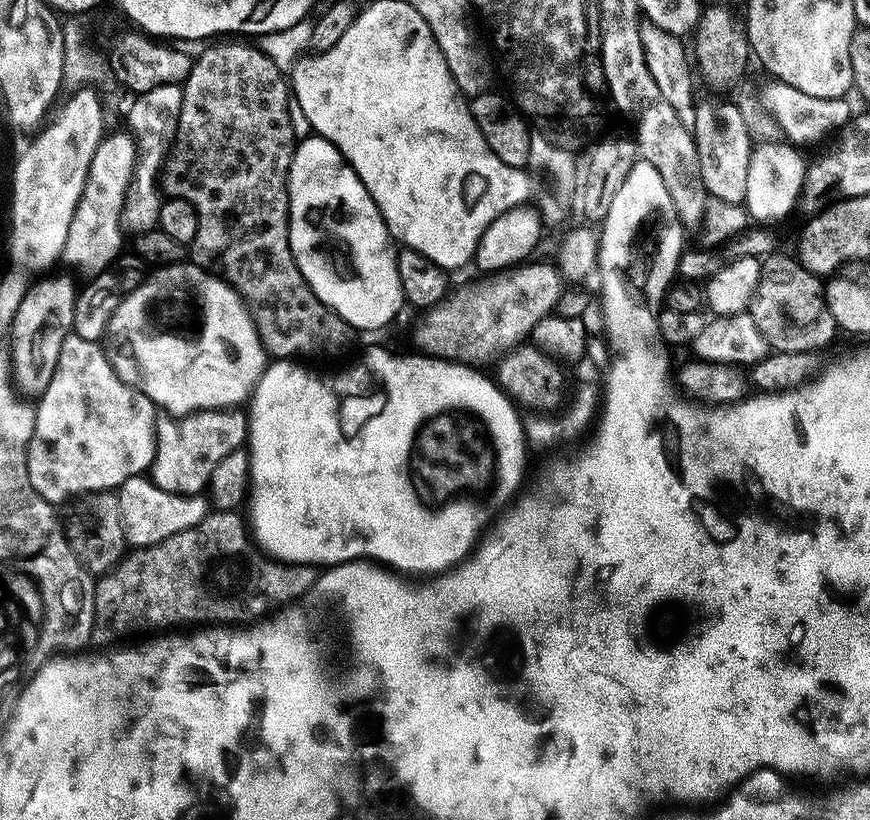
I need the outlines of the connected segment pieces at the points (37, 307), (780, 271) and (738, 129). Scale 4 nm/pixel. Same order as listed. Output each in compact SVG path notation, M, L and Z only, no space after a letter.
M56 276L53 280L48 279L41 279L29 289L10 325L11 379L20 392L22 390L33 398L43 394L58 366L58 354L62 354L62 342L72 332L72 319L78 299L75 288L64 277Z
M778 255L763 257L760 281L750 305L754 326L758 326L758 330L766 338L769 349L815 354L819 348L826 347L838 333L837 325L828 312L825 281L804 268L795 255Z
M733 102L704 105L701 103L696 112L697 121L691 129L698 146L698 162L702 166L704 188L711 199L743 205L748 199L750 158L754 140L747 133L738 106Z

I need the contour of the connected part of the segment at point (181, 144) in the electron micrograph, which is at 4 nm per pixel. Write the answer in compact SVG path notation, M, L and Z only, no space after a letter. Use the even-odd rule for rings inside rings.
M244 43L246 44L222 44L218 48L208 46L200 58L195 61L192 72L182 84L184 97L180 103L178 130L176 131L176 140L172 143L172 148L168 152L168 159L164 161L162 192L165 197L185 200L196 208L196 213L200 218L198 248L201 248L204 252L213 252L214 255L220 256L221 270L219 269L219 271L222 273L223 279L227 280L229 286L231 286L232 291L238 293L243 300L245 308L252 316L256 333L260 336L265 353L269 357L340 356L351 346L354 329L333 308L328 308L327 305L322 303L318 294L314 294L314 290L303 277L302 270L298 268L298 262L295 261L295 256L291 250L290 230L288 229L288 171L292 166L298 141L292 125L294 112L290 107L290 84L285 73L266 54L260 53L251 43Z

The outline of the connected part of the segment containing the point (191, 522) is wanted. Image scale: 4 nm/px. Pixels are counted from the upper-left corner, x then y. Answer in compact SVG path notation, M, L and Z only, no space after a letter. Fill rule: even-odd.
M144 474L126 478L126 482L120 484L118 495L124 539L132 548L145 548L162 542L182 530L190 530L201 524L210 512L209 501L203 495L179 496L173 492L167 492L157 484L153 484Z

